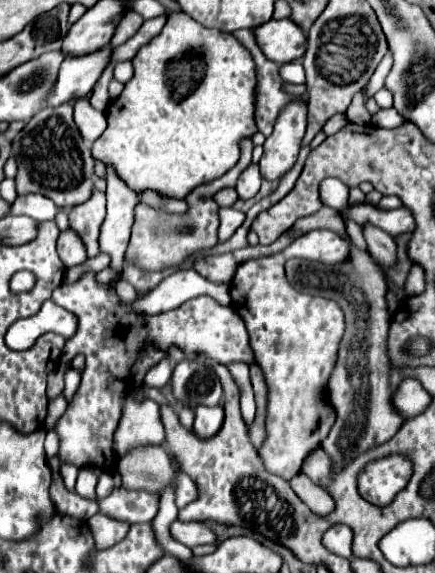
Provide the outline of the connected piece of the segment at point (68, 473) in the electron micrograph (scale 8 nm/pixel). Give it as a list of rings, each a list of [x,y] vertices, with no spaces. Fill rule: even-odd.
[[[62,463],[62,467],[60,467],[60,475],[62,475],[62,479],[64,479],[64,485],[72,491],[72,489],[74,489],[74,483],[76,483],[78,467],[72,465],[72,463]]]

